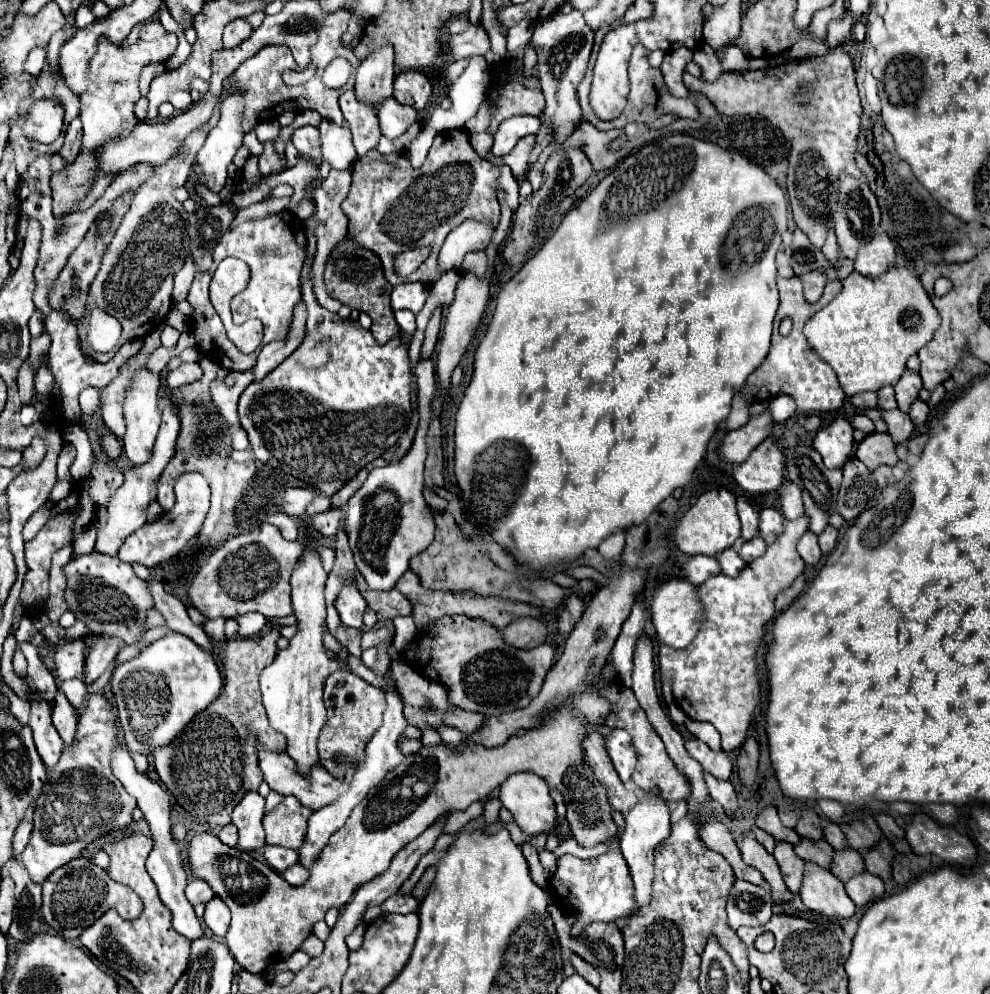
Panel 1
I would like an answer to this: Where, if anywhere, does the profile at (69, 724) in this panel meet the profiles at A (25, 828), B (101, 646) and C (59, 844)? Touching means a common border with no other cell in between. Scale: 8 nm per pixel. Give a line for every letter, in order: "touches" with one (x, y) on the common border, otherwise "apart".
A: apart
B: apart
C: touches (74, 734)

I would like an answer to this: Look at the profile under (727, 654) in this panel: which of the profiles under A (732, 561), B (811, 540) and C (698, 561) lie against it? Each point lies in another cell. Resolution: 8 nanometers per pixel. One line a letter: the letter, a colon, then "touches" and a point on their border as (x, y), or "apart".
A: touches (737, 575)
B: touches (797, 549)
C: touches (708, 578)

